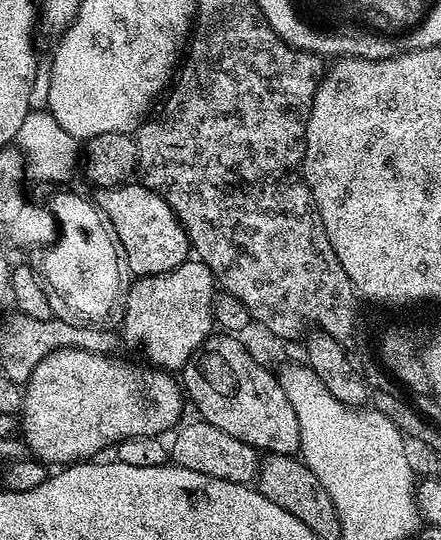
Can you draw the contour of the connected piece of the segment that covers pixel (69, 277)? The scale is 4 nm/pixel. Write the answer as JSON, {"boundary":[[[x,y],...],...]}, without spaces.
{"boundary":[[[69,189],[54,190],[57,192],[47,201],[48,211],[56,219],[58,232],[56,239],[44,248],[45,256],[41,259],[41,267],[39,266],[40,274],[48,290],[58,300],[61,298],[77,314],[74,316],[80,322],[98,329],[104,329],[108,323],[120,324],[121,317],[125,314],[125,302],[129,296],[131,272],[127,265],[127,257],[123,253],[123,245],[115,233],[115,225],[107,221],[107,217],[97,208],[92,198],[84,199],[73,191],[65,190]]]}

